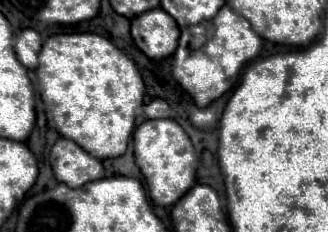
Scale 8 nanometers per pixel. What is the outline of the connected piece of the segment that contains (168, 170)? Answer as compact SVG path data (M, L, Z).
M156 119L144 121L134 131L132 141L136 165L148 183L150 199L162 207L174 205L196 183L196 151L190 137L174 119Z

